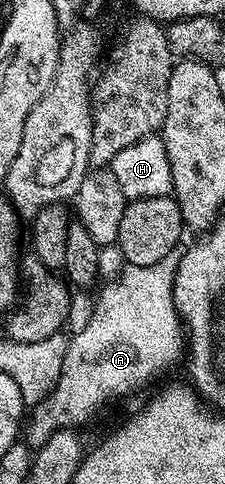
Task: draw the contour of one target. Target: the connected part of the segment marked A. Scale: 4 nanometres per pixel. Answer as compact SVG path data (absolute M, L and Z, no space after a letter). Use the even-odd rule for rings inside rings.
M171 250L158 264L149 266L123 267L124 271L113 280L109 286L99 287L100 295L95 295L93 316L87 327L78 335L69 337L66 348L66 358L62 365L62 374L54 390L31 407L26 418L26 425L22 430L22 438L29 447L38 448L46 444L59 430L80 428L83 422L92 418L92 413L103 402L118 394L128 394L139 386L147 384L151 378L162 373L167 366L172 365L180 358L180 353L186 350L186 331L181 323L180 314L174 304L174 280L176 269L180 264L181 251Z

